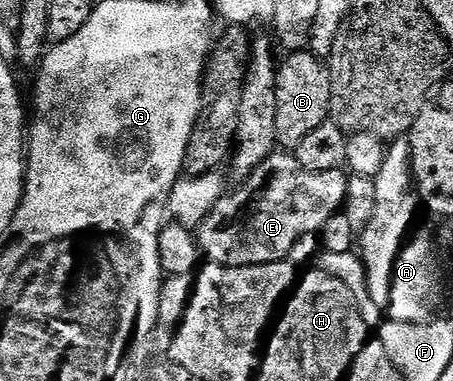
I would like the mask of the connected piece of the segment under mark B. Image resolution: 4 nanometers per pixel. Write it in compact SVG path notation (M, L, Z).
M308 50L290 52L285 59L280 62L276 75L275 131L278 146L293 151L312 129L328 120L331 81L328 66Z

